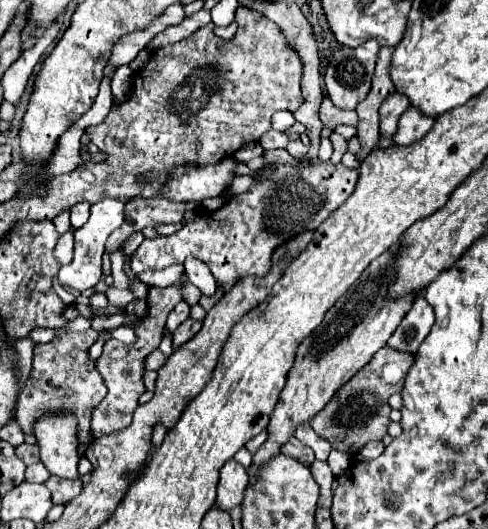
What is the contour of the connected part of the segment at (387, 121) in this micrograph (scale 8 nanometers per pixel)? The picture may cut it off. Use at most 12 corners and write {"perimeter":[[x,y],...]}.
{"perimeter":[[393,93],[383,101],[381,135],[395,135],[407,97]]}

